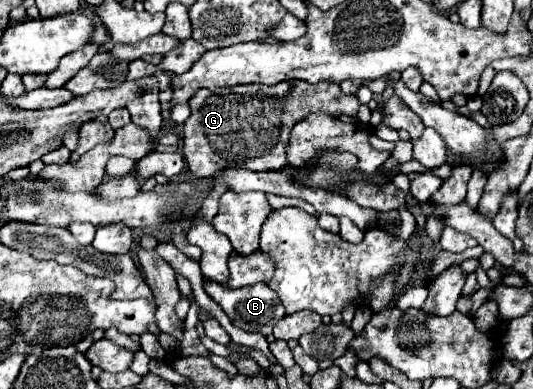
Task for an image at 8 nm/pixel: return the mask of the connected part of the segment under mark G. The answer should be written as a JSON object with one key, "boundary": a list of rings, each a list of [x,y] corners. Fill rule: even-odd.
{"boundary":[[[283,80],[283,82],[275,84],[275,86],[267,86],[267,84],[239,84],[239,86],[235,86],[235,88],[219,88],[219,92],[211,92],[209,88],[207,88],[207,90],[201,88],[201,90],[197,92],[197,96],[189,100],[191,116],[189,116],[189,118],[185,120],[185,124],[183,124],[183,156],[185,156],[185,162],[187,162],[187,166],[189,166],[189,170],[191,170],[191,174],[193,174],[195,178],[209,178],[209,176],[213,176],[215,172],[219,172],[219,170],[223,170],[223,168],[249,168],[249,166],[251,166],[251,170],[283,170],[283,168],[287,166],[287,142],[289,142],[289,134],[291,134],[291,128],[293,128],[299,120],[307,118],[307,116],[313,114],[313,112],[325,112],[325,114],[335,116],[335,118],[339,118],[339,116],[355,118],[359,106],[361,106],[361,104],[359,104],[357,96],[345,96],[345,94],[341,92],[339,84],[331,84],[331,82],[307,84],[305,80]]]}

